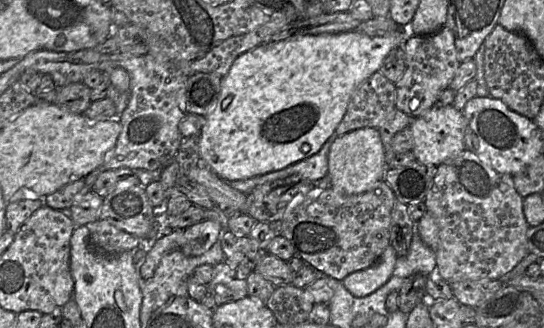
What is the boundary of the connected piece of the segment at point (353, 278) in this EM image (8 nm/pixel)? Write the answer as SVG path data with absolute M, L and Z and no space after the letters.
M390 244L374 265L347 275L342 282L353 296L368 296L391 278L397 258L398 255Z

